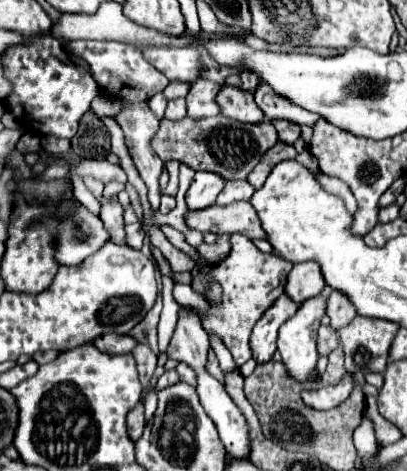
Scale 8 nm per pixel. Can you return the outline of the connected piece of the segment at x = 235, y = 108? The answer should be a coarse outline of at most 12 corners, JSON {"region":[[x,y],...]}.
{"region":[[222,85],[220,113],[242,123],[260,123],[264,113],[252,91]]}

